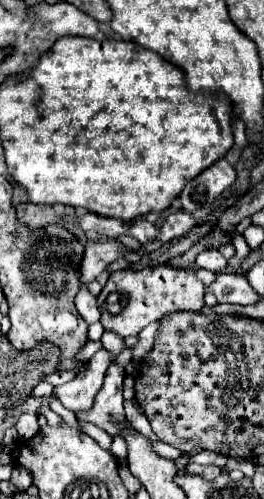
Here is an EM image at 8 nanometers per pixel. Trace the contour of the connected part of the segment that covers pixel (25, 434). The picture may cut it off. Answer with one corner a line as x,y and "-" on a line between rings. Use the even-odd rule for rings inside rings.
25,412
25,414
21,414
21,418
19,418
19,422
17,422
17,432
19,432
19,438
23,438
23,440
29,440
29,438
33,438
37,432
39,432
39,424
37,424
37,416
35,414
31,414
31,412

